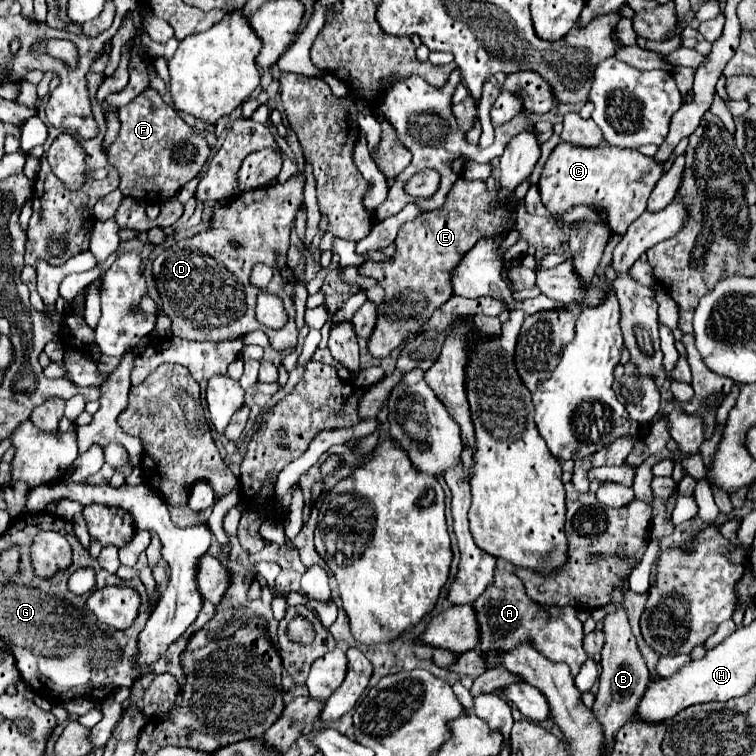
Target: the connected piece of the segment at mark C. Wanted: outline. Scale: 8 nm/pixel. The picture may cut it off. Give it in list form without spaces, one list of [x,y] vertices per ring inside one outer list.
[[[560,142],[546,160],[538,184],[542,204],[554,216],[554,222],[564,234],[570,232],[570,226],[558,220],[558,216],[572,210],[574,206],[592,206],[602,210],[612,230],[626,230],[630,222],[634,222],[634,218],[646,210],[646,200],[662,174],[664,162],[656,162],[652,156],[644,156],[638,150],[624,150],[610,144],[582,148]]]

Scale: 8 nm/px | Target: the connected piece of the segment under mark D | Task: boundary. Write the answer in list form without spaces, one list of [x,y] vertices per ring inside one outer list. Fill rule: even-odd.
[[[296,172],[290,180],[284,184],[276,186],[264,186],[256,190],[248,190],[242,194],[236,194],[230,198],[230,202],[222,204],[220,200],[214,204],[212,214],[210,214],[210,224],[208,228],[200,230],[192,238],[178,240],[170,248],[166,248],[154,262],[152,262],[152,276],[158,292],[158,306],[160,310],[172,320],[172,334],[188,340],[210,340],[210,342],[220,342],[220,340],[232,340],[238,336],[244,336],[252,330],[262,330],[270,338],[270,346],[274,350],[290,350],[296,346],[298,338],[298,328],[294,322],[294,304],[282,290],[282,278],[280,278],[280,268],[276,264],[278,256],[286,256],[290,248],[290,230],[296,220],[296,216],[304,210],[304,184],[306,178],[304,174]],[[256,262],[268,264],[274,268],[274,278],[266,292],[278,296],[284,302],[284,310],[288,314],[288,322],[280,330],[272,330],[256,320],[256,296],[262,292],[260,288],[254,288],[250,284],[250,272]]]

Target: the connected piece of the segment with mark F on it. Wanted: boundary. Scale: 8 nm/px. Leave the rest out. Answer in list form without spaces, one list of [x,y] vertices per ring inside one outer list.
[[[146,88],[130,104],[122,106],[120,122],[120,134],[108,148],[108,162],[118,170],[120,180],[126,180],[124,192],[136,200],[166,202],[202,170],[210,156],[204,136],[188,126],[154,88]]]

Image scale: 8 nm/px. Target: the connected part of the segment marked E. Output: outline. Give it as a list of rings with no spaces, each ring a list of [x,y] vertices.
[[[458,178],[456,184],[450,188],[444,206],[432,212],[424,212],[412,222],[406,222],[396,236],[396,254],[388,262],[364,262],[360,272],[364,276],[372,276],[378,284],[386,290],[386,302],[378,306],[378,322],[368,340],[368,350],[372,356],[382,358],[388,356],[394,348],[398,348],[406,338],[416,334],[432,316],[436,308],[440,308],[452,296],[452,270],[460,264],[464,254],[478,244],[482,238],[502,236],[506,238],[516,226],[516,210],[508,204],[508,200],[500,202],[496,190],[488,190],[486,182],[482,180],[466,180]]]

